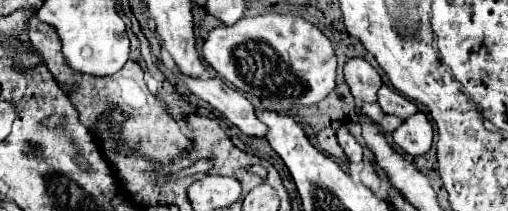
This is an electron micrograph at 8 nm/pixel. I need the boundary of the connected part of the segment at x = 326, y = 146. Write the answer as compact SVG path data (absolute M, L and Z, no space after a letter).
M323 129L319 135L317 135L317 141L319 141L319 149L327 155L333 155L341 161L345 161L345 155L343 155L343 149L339 147L337 143L337 137L335 137L335 131L333 129Z

